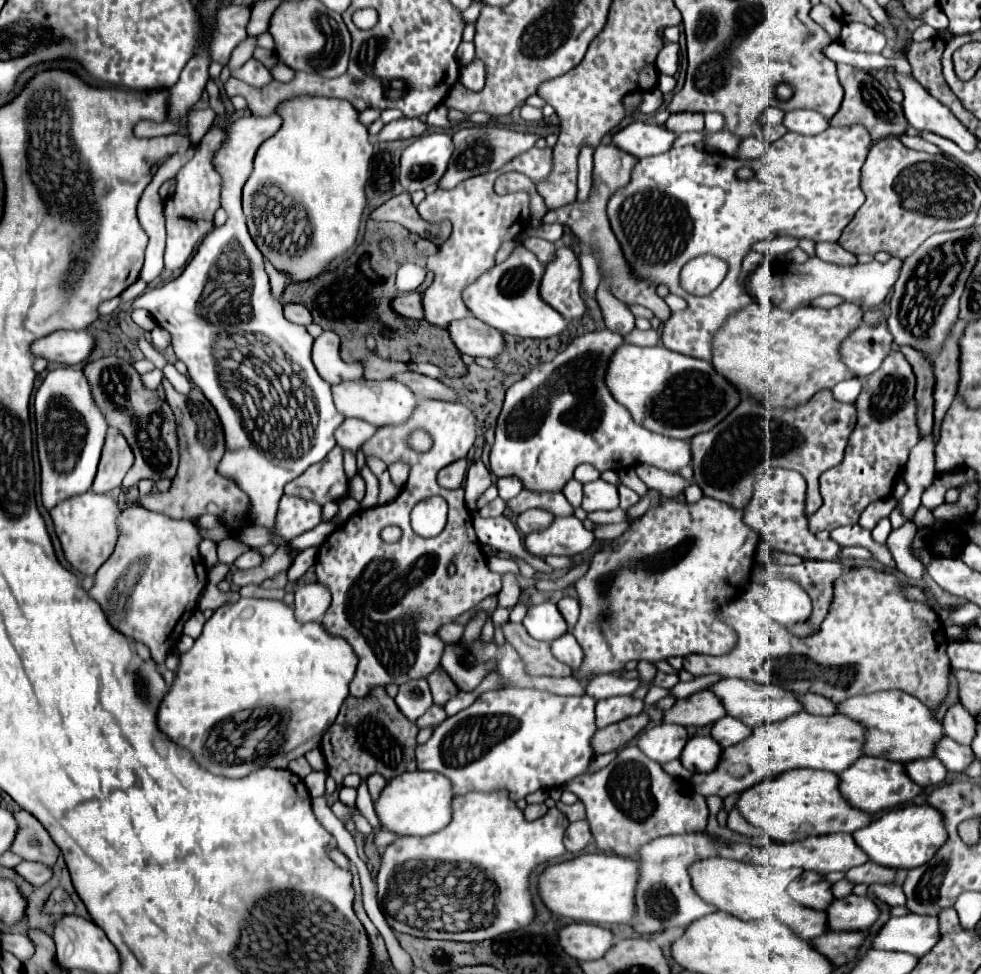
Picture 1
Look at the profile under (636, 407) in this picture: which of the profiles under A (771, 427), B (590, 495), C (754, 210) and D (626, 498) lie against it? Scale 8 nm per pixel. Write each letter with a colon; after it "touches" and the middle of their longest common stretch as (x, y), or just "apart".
A: touches (719, 423)
B: apart
C: touches (695, 356)
D: apart

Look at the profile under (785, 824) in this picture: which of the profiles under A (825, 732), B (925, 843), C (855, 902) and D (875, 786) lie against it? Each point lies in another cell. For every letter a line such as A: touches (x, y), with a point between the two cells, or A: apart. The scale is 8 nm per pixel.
A: touches (790, 770)
B: touches (864, 826)
C: apart
D: touches (850, 801)

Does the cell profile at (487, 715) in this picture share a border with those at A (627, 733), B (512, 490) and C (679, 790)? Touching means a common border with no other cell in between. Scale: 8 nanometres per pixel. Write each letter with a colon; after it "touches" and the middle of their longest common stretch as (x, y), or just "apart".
A: touches (591, 743)
B: apart
C: touches (576, 776)

